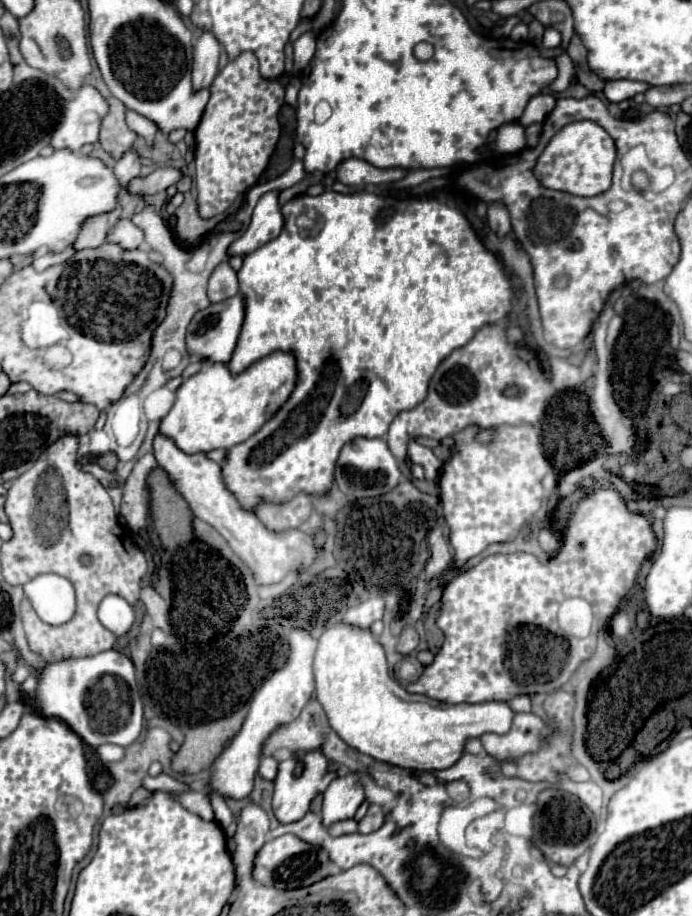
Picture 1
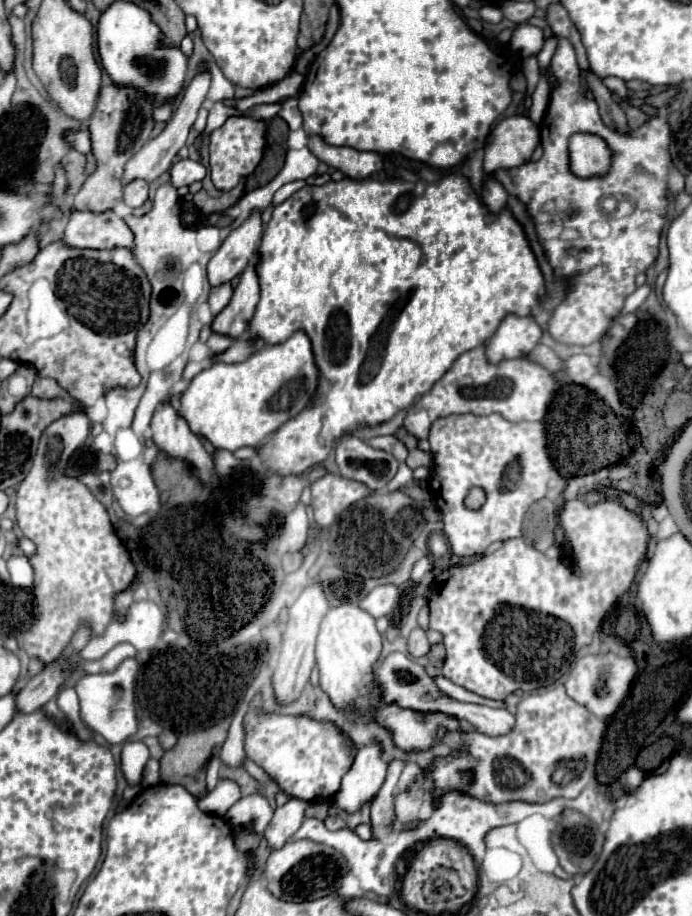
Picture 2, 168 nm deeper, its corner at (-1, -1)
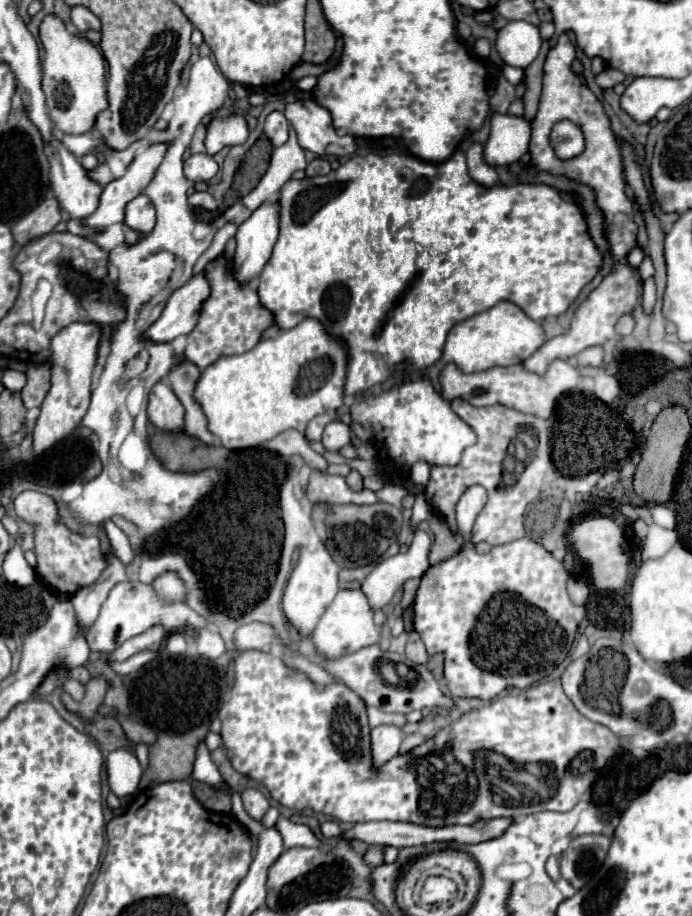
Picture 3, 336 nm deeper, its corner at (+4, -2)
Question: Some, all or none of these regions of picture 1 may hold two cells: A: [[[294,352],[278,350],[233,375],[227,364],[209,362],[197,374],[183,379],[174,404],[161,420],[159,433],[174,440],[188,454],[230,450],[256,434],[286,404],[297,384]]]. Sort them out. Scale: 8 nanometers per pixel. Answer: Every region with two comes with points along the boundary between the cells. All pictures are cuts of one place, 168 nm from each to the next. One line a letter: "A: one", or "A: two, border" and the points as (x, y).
A: one

